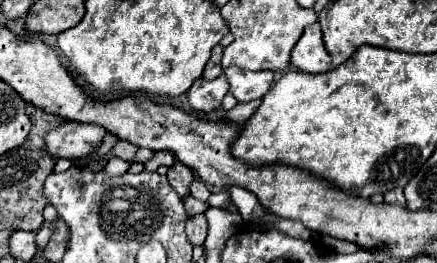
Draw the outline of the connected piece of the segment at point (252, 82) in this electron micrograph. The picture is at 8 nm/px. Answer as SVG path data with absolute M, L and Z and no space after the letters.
M227 68L225 76L229 82L229 94L233 94L239 102L251 102L263 98L273 84L271 70L249 72L241 68Z

